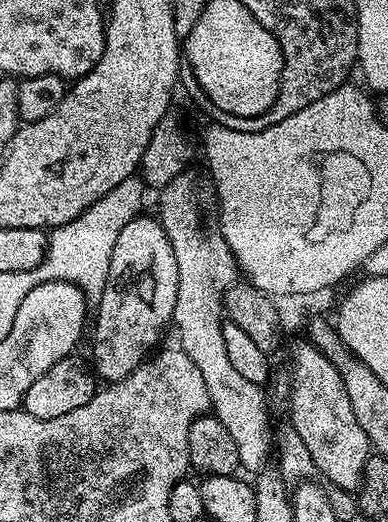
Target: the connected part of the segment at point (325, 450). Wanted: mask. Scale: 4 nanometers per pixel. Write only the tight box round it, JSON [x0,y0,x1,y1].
[287,340,371,491]

